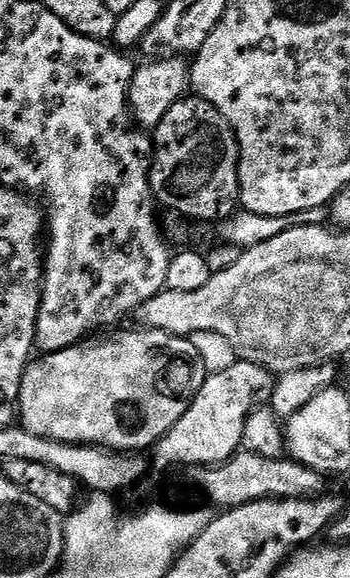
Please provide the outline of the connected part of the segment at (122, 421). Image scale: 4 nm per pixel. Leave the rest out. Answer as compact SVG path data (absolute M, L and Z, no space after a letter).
M118 329L113 332L118 334L110 338L98 337L54 354L42 353L34 357L21 381L20 425L35 436L79 442L83 446L101 446L105 450L145 452L156 446L171 424L187 412L193 397L205 383L207 371L195 344L188 337L168 334L166 330L136 329Z

